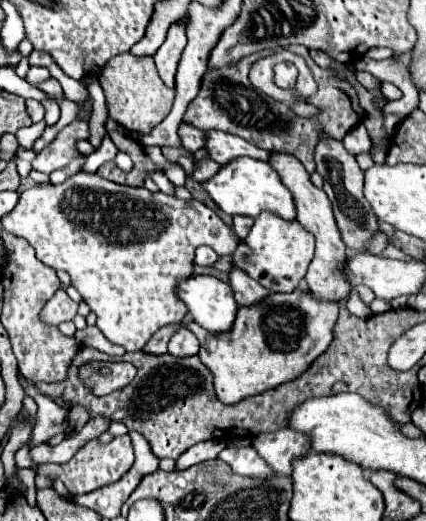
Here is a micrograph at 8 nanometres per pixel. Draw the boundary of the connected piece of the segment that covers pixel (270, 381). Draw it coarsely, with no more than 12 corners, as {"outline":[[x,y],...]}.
{"outline":[[309,289],[239,307],[213,335],[197,321],[173,329],[201,341],[223,403],[301,375],[331,339],[341,303]]}

